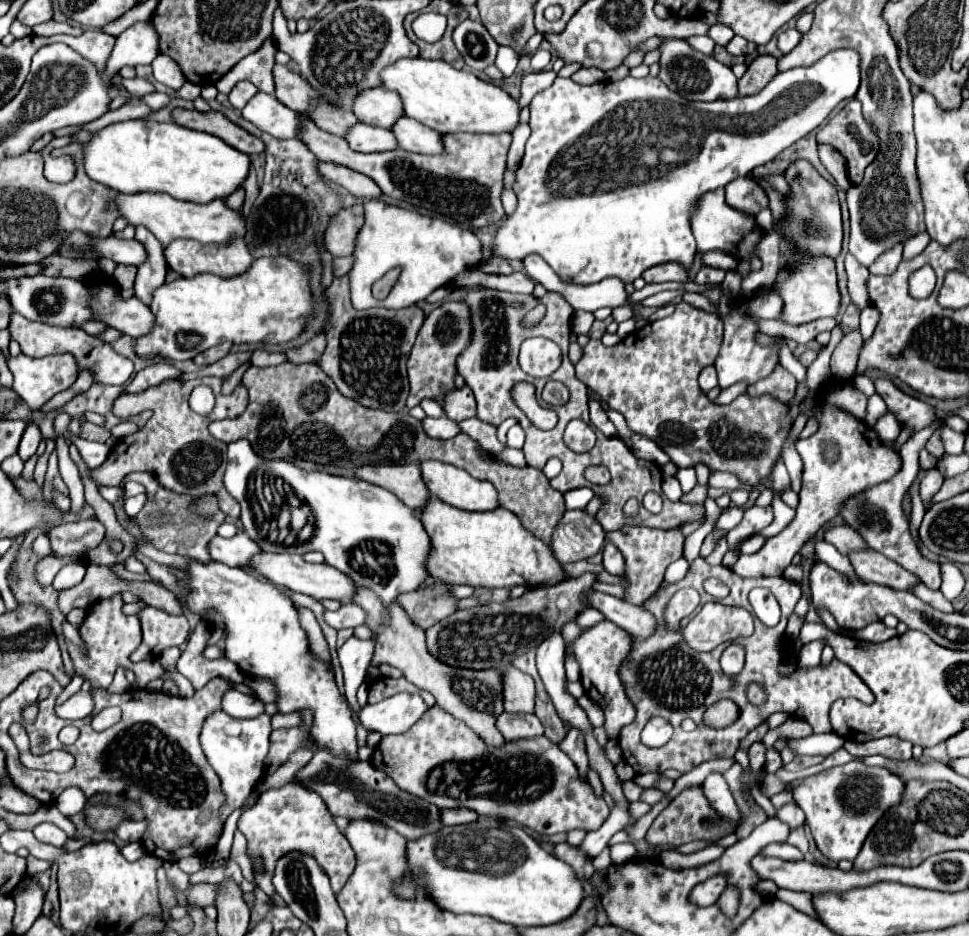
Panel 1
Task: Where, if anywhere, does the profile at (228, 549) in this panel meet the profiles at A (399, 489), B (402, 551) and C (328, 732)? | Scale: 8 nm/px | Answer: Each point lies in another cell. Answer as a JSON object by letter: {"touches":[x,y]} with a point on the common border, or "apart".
{"A":"apart","B":{"touches":[252,539]},"C":{"touches":[228,564]}}

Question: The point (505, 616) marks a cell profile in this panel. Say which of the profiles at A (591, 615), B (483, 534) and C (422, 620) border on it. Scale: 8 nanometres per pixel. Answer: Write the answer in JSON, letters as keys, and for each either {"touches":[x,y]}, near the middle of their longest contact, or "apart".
{"A":{"touches":[581,611]},"B":{"touches":[549,585]},"C":{"touches":[441,620]}}

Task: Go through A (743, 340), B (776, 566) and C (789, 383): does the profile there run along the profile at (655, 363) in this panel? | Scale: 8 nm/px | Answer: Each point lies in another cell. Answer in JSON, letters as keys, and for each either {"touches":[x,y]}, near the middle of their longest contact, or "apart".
{"A":{"touches":[718,354]},"B":{"touches":[784,526]},"C":{"touches":[766,394]}}

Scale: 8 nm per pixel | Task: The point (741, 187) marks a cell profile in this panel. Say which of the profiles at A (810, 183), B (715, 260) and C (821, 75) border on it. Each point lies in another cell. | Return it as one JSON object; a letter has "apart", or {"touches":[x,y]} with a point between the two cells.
{"A":"apart","B":"apart","C":{"touches":[736,178]}}

